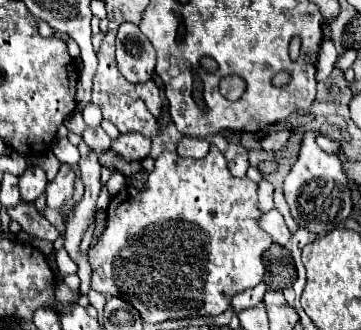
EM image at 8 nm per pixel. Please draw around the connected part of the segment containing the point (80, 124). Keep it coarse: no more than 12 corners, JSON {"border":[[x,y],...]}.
{"border":[[77,111],[66,118],[70,132],[81,135],[87,126]]}

